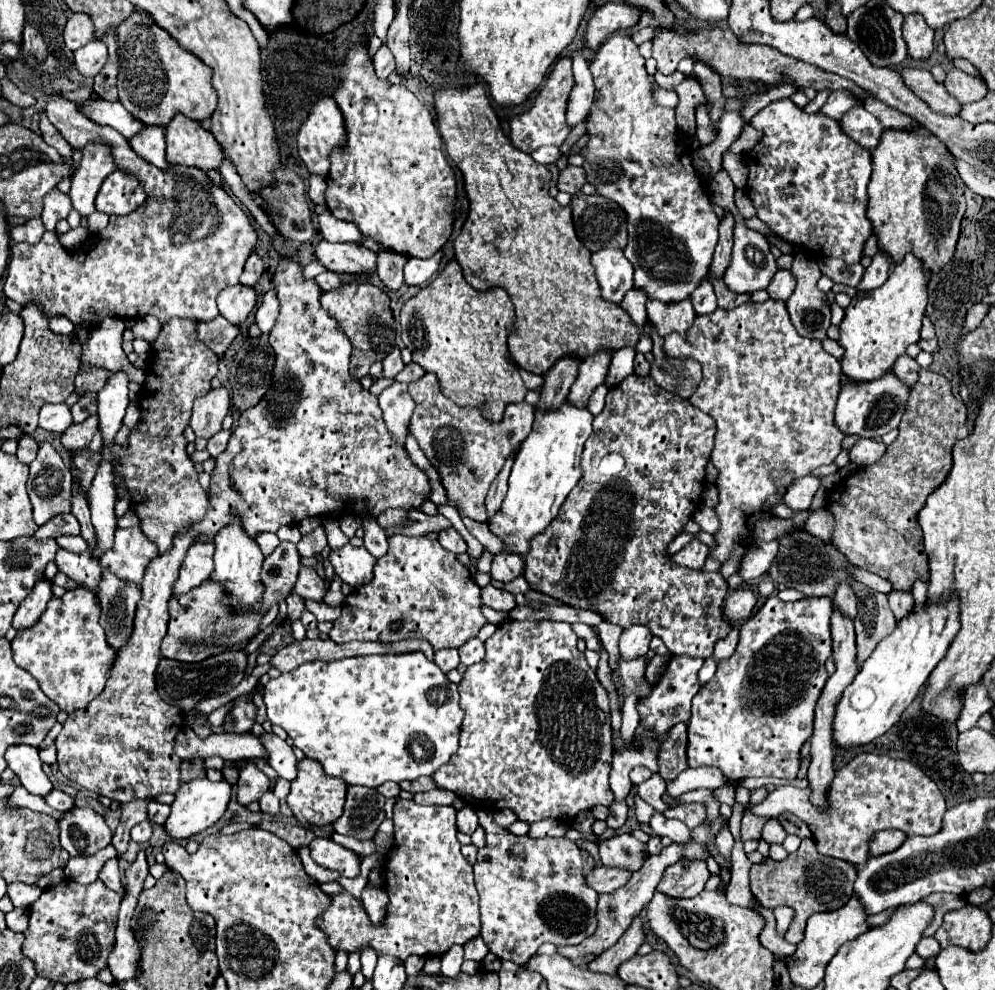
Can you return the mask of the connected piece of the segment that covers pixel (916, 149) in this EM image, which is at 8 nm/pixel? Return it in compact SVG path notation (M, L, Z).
M924 127L920 133L894 133L884 131L880 149L872 151L872 179L868 183L868 219L872 221L872 233L878 237L878 249L882 249L896 265L906 253L912 253L922 261L926 273L940 273L944 265L954 257L956 241L960 237L960 221L964 217L964 185L948 149L936 141Z

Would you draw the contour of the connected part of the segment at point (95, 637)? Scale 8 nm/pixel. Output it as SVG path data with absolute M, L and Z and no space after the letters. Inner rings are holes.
M76 587L72 591L66 591L66 595L60 599L52 597L40 621L32 629L20 631L12 639L12 653L16 665L26 669L38 681L44 695L52 699L66 713L84 709L92 699L96 699L102 693L108 673L112 669L112 661L116 659L116 651L106 643L106 635L98 619L100 619L100 605L96 603L96 595L84 587Z

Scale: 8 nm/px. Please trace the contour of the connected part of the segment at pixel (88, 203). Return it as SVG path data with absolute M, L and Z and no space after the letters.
M92 141L82 149L84 157L80 163L80 169L72 177L72 189L70 189L70 199L74 209L82 217L88 217L94 213L94 199L96 193L102 185L102 181L116 169L116 163L112 159L110 145L102 141Z

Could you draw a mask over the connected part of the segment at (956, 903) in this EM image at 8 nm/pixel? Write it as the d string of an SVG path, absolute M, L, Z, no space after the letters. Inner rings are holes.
M932 893L932 895L928 895L924 901L928 901L928 903L934 907L934 919L932 919L932 923L926 927L924 937L930 937L930 935L936 933L936 929L942 925L944 913L954 911L954 909L960 909L960 907L966 905L964 897L956 897L956 895L950 895L950 893Z

